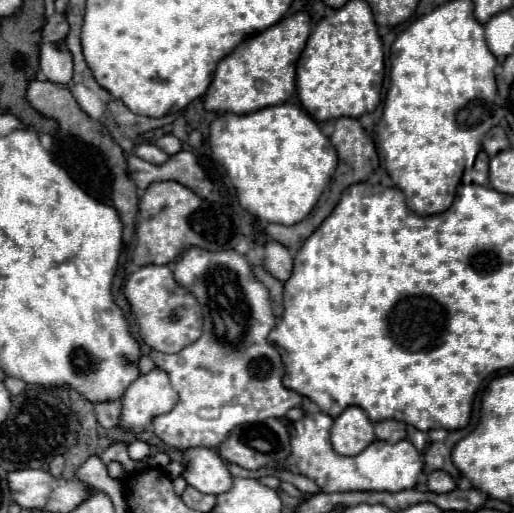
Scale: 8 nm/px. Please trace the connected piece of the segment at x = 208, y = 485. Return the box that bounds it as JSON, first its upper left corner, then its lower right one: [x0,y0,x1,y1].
[183,448,233,494]

